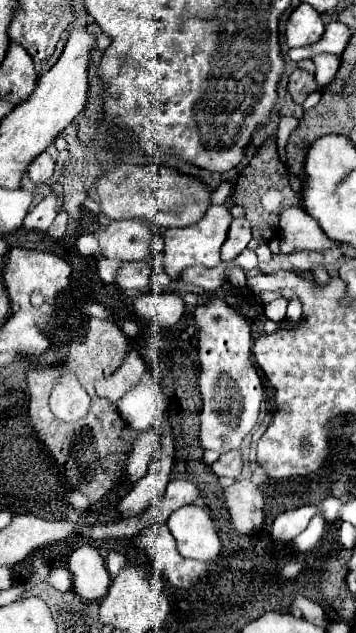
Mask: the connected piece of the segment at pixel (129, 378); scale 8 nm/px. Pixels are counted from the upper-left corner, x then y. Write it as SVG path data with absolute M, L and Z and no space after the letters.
M133 348L127 354L127 360L123 362L123 366L115 374L95 382L95 392L103 398L109 398L117 406L121 396L143 376L143 372L145 372L145 362L139 356L139 352Z

